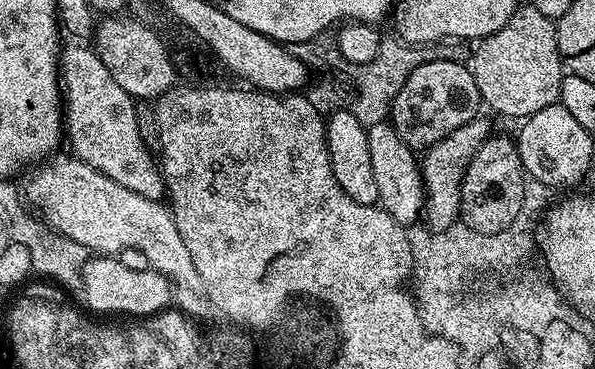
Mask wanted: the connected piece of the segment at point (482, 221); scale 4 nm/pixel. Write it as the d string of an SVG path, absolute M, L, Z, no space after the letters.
M491 135L480 146L476 158L468 162L468 170L460 181L460 213L464 223L478 232L504 232L515 227L522 203L526 200L528 177L522 171L517 143L506 136Z

